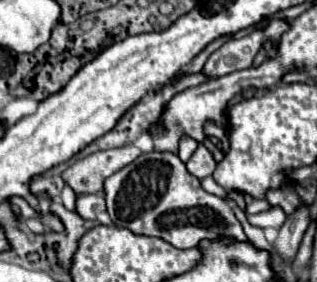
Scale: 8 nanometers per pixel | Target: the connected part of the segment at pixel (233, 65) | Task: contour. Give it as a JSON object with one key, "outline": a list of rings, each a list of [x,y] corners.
{"outline":[[[275,18],[265,30],[257,30],[249,36],[225,42],[219,50],[215,50],[207,58],[201,74],[205,74],[211,80],[211,78],[221,78],[231,72],[249,68],[253,64],[253,58],[259,52],[261,44],[269,38],[281,38],[281,34],[287,32],[287,26],[289,26],[287,22],[283,22],[281,18]]]}

